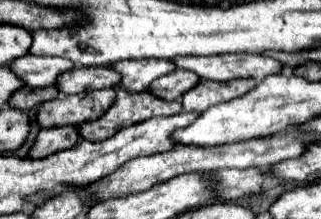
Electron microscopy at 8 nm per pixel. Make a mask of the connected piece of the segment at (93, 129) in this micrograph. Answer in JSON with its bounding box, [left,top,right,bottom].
[79,89,183,141]

